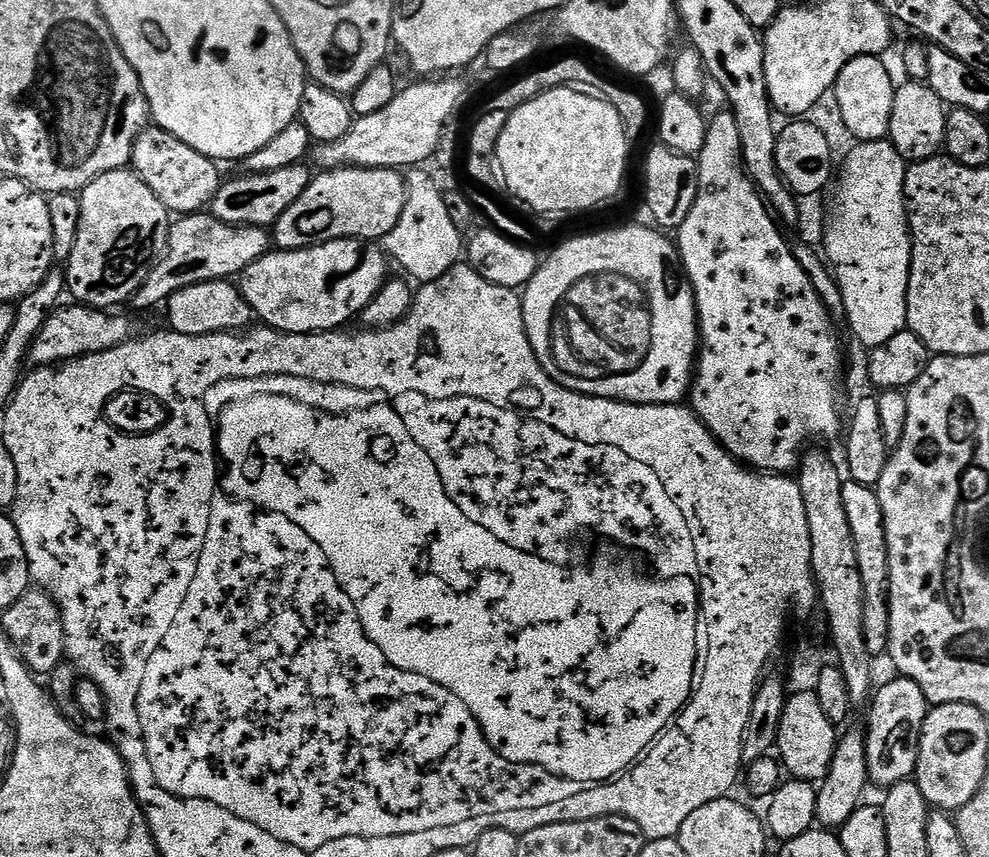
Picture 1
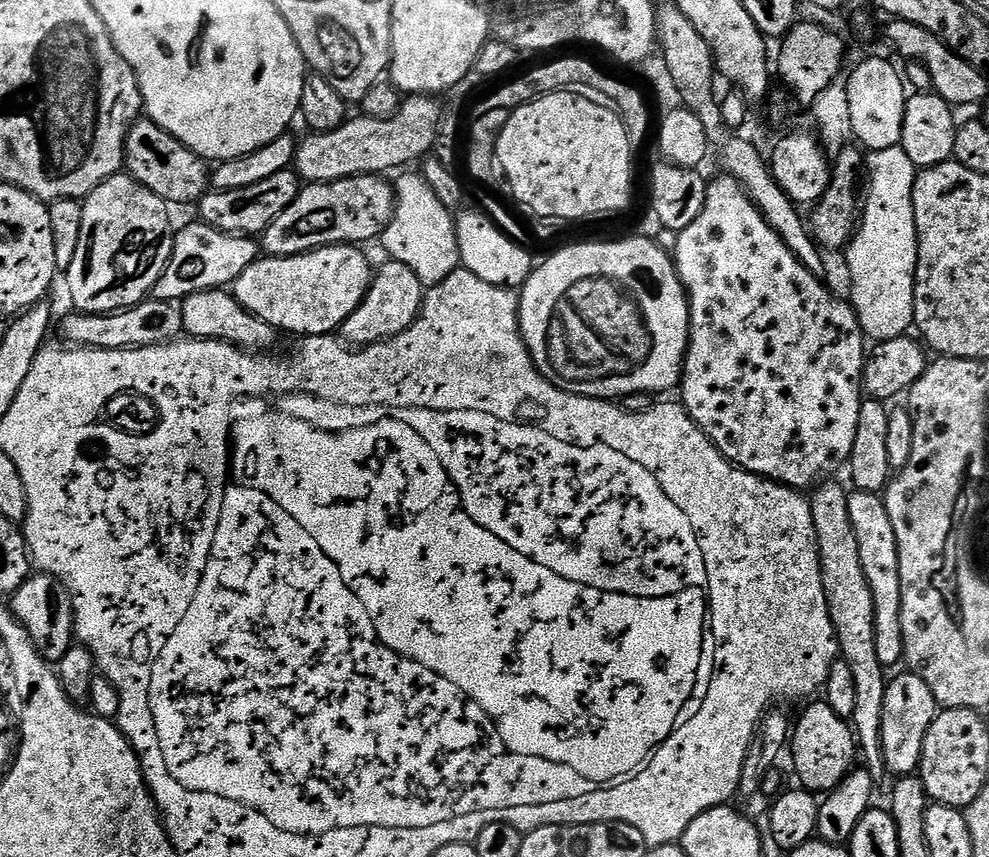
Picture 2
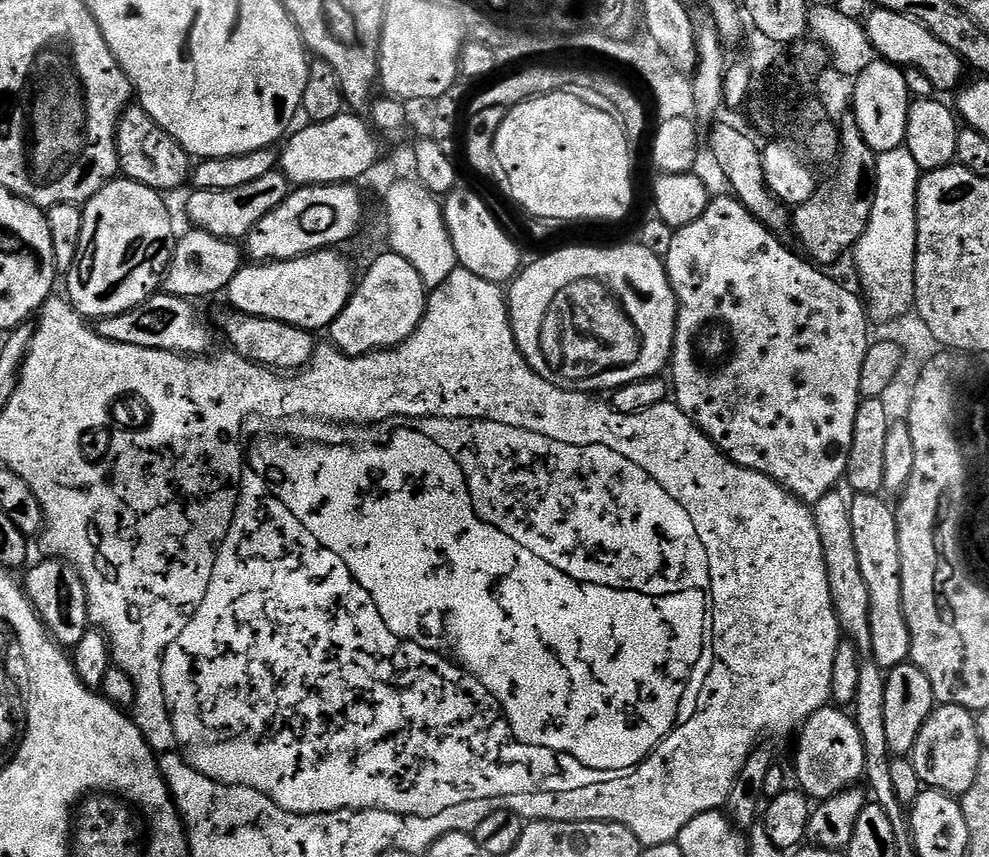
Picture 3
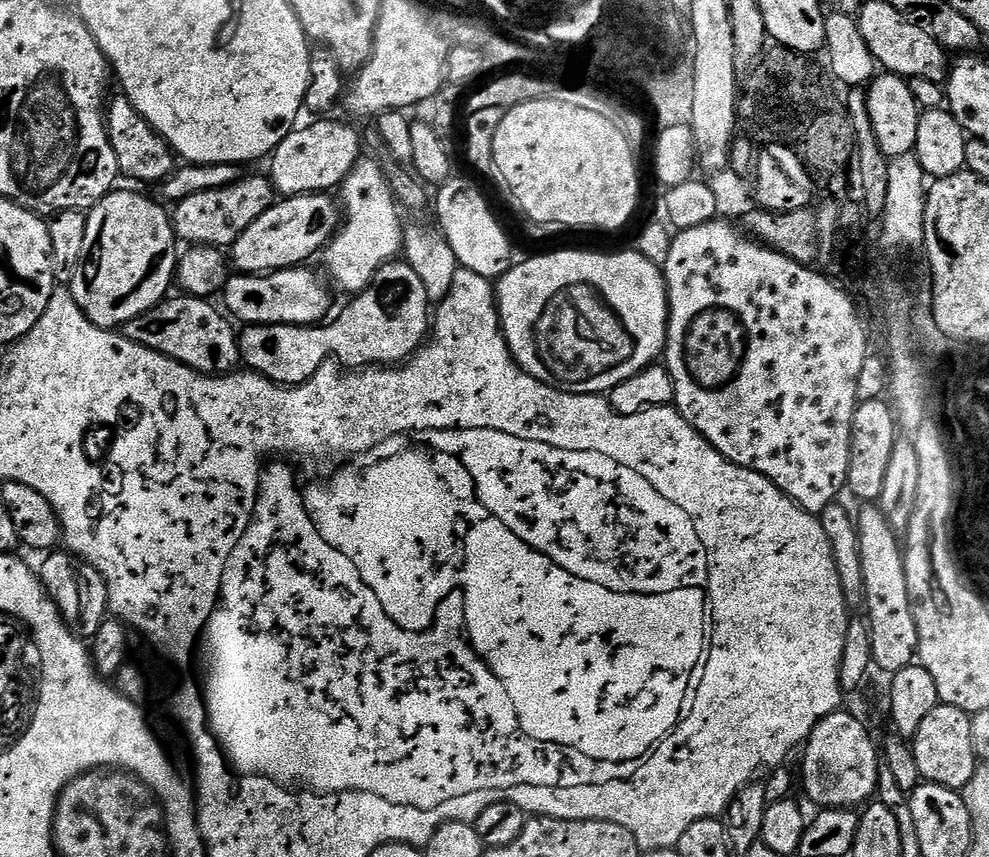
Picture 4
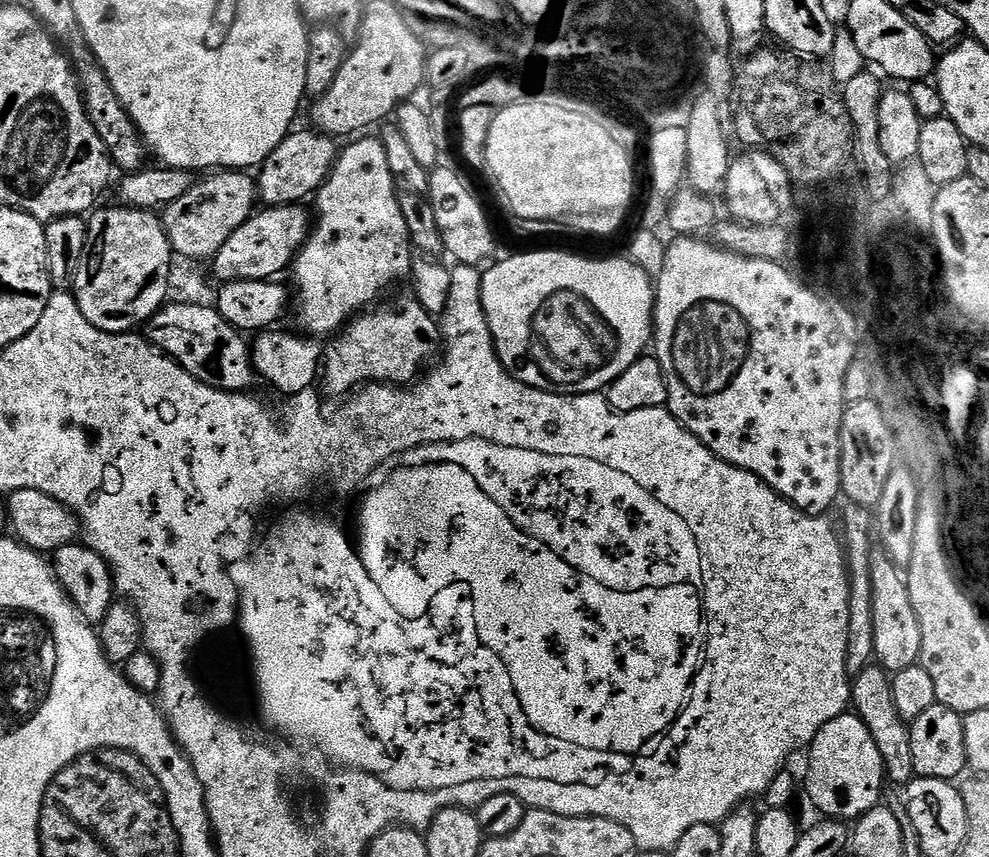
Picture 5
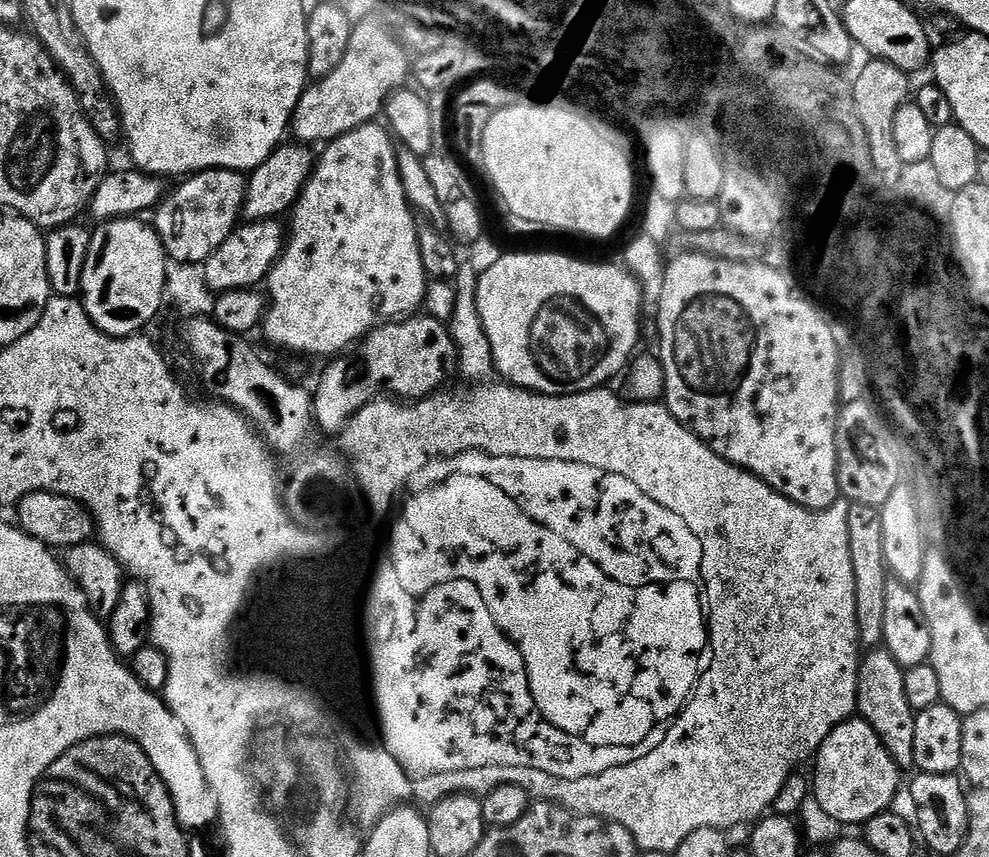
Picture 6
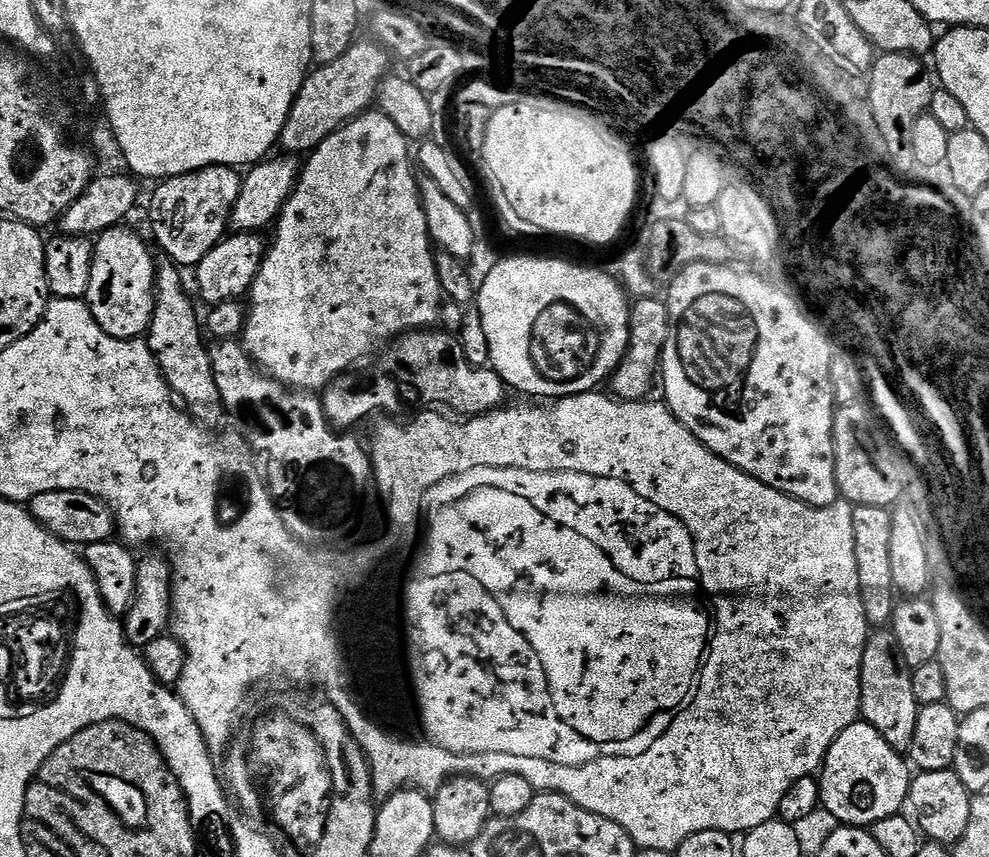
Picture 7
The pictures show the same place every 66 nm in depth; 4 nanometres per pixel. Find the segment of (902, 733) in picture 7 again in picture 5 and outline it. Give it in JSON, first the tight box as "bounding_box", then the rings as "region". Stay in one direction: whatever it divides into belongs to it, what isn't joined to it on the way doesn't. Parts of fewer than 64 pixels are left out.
{"bounding_box":[852,666,916,786],"region":[[[870,666],[862,670],[852,680],[852,703],[855,715],[870,730],[870,738],[874,738],[874,746],[878,746],[878,754],[882,754],[884,774],[900,786],[906,786],[916,776],[914,758],[910,754],[910,724],[898,714],[898,705],[894,702],[892,676],[881,666]]]}

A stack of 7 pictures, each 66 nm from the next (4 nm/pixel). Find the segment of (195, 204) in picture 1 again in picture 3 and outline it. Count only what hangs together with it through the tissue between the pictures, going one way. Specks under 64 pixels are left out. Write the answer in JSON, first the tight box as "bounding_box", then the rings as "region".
{"bounding_box":[116,106,194,194],"region":[[[129,106],[120,115],[116,127],[116,153],[120,172],[127,179],[142,186],[150,186],[161,194],[169,194],[168,192],[174,191],[175,188],[187,185],[194,167],[188,151],[171,134],[162,130],[162,126],[158,126],[158,122],[150,118],[147,110],[139,106]]]}

